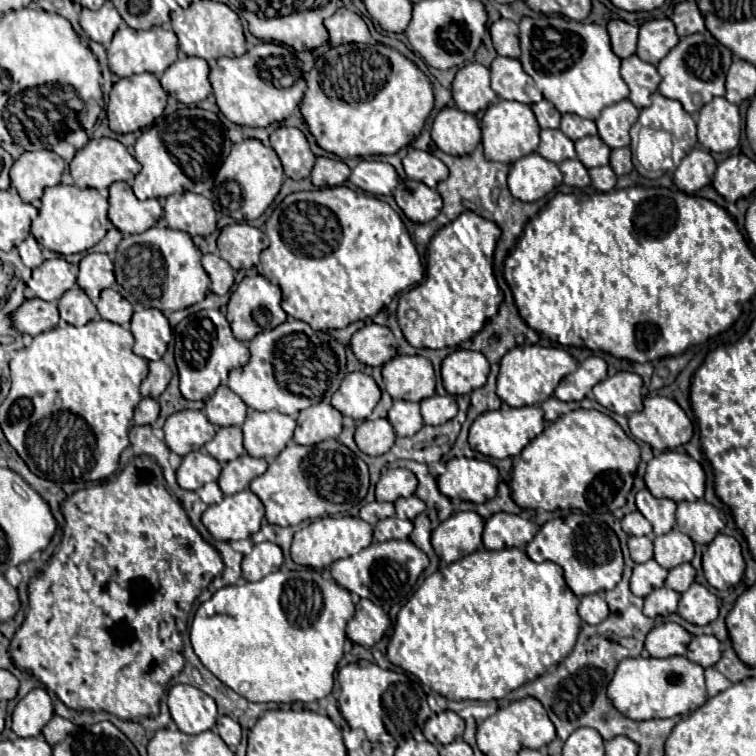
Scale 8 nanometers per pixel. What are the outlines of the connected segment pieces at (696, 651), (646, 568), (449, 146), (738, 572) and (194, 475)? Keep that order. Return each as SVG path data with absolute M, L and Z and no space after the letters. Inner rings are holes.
M698 635L692 637L690 645L688 645L688 655L690 661L702 665L702 667L712 667L718 663L718 659L722 657L722 649L720 649L720 641L712 635Z
M650 559L646 563L640 563L632 571L630 591L638 597L646 597L648 593L652 593L654 589L664 585L666 575L668 575L668 571L664 567L660 567L654 559Z
M444 107L434 119L432 139L444 153L468 155L480 143L480 123L476 115Z
M718 533L702 557L704 577L716 589L728 589L744 575L744 557L740 543L724 533Z
M192 451L182 459L176 471L178 485L188 491L196 491L208 481L216 481L220 475L220 463L206 451Z

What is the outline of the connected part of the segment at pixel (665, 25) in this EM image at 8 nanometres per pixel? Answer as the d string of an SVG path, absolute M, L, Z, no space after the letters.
M652 19L640 27L636 55L646 63L658 65L660 59L664 59L676 43L678 43L678 35L676 35L672 21Z

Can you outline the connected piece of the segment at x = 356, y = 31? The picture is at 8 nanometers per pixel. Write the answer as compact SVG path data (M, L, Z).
M340 7L332 17L324 21L328 33L330 33L330 43L332 45L344 45L344 43L370 43L370 31L368 25L362 21L360 15L354 11L348 11L346 7Z

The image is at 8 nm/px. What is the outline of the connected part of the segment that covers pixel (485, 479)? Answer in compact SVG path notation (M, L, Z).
M454 457L446 463L446 471L442 475L438 475L438 489L450 499L460 497L462 501L484 503L496 495L496 487L498 487L498 469L488 461Z

